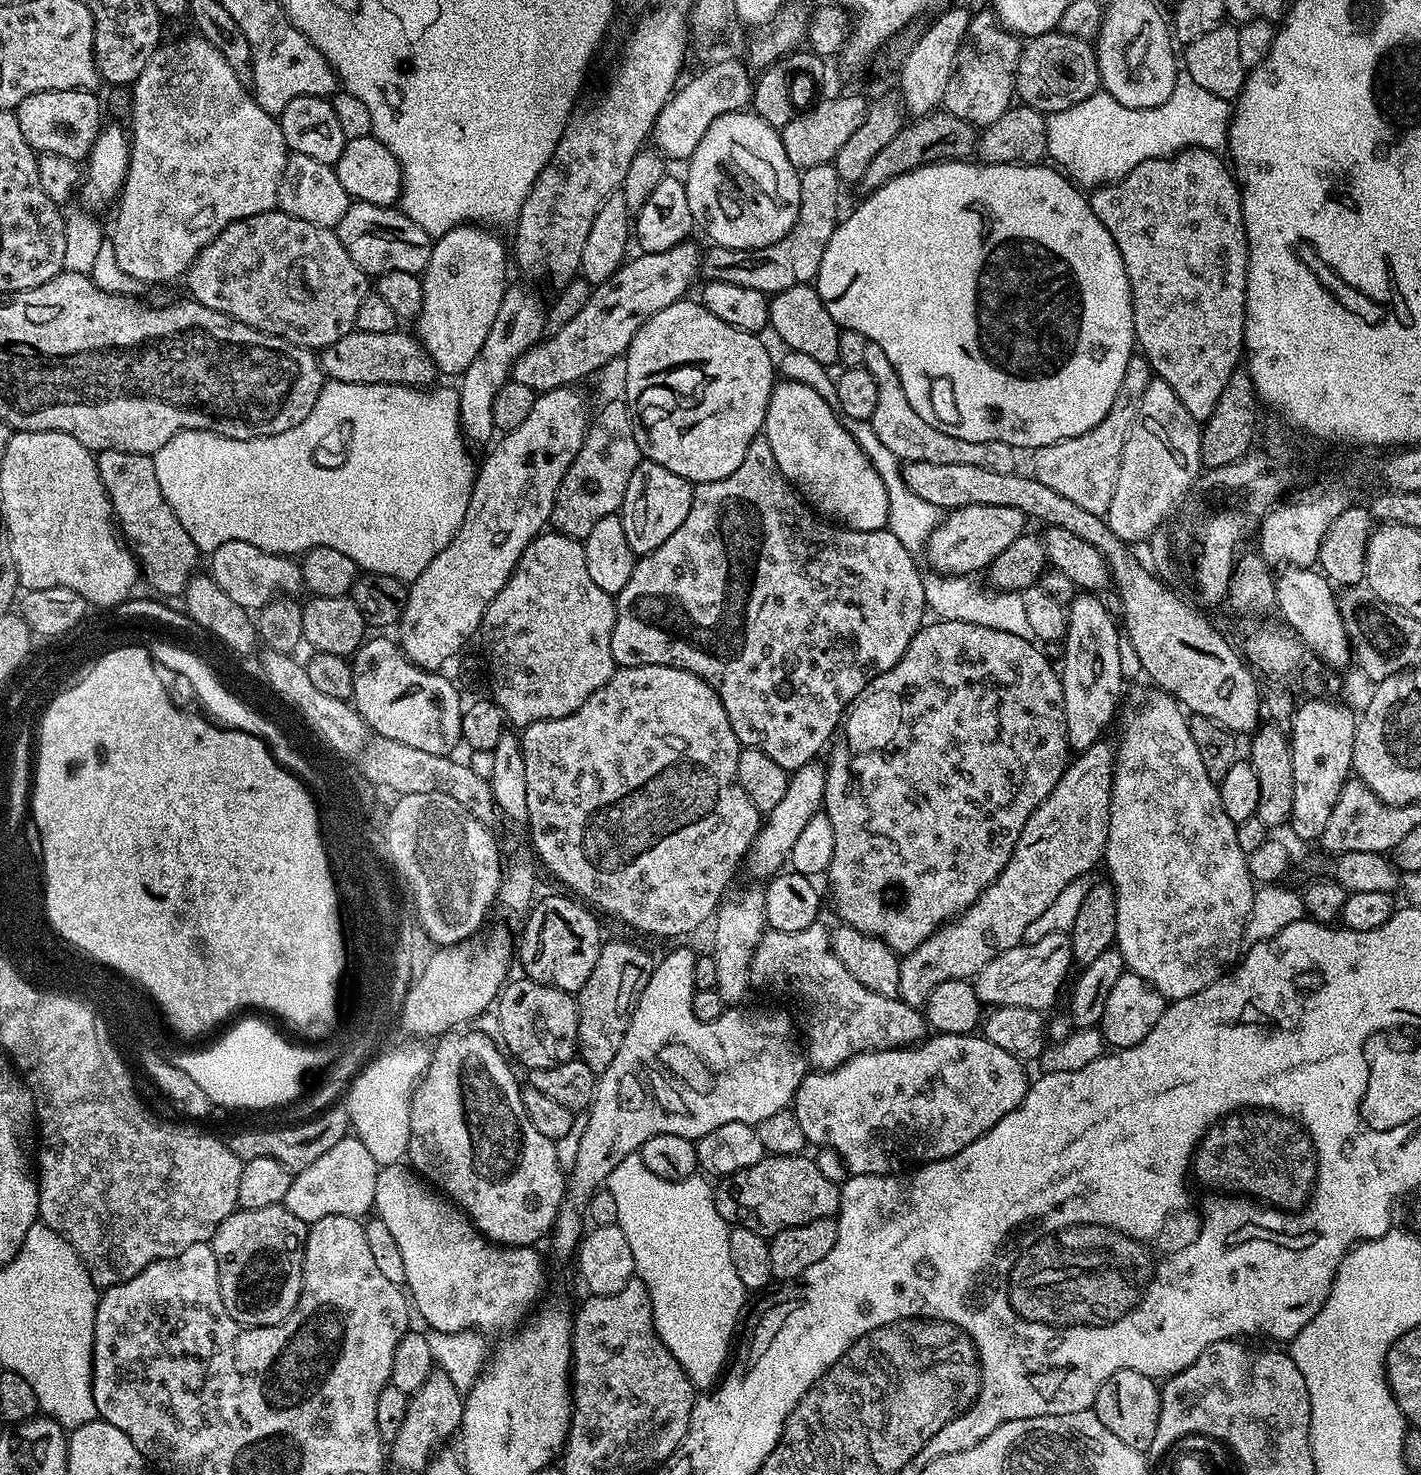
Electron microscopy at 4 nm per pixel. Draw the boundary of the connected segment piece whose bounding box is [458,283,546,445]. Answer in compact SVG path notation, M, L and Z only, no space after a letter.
M514 284L505 287L502 306L498 306L498 314L494 318L494 323L490 325L490 334L486 334L486 342L482 342L482 350L478 350L474 362L466 366L466 370L458 380L460 430L465 441L473 445L474 443L487 445L493 439L497 431L492 413L494 398L497 397L504 384L510 380L514 362L518 362L518 358L526 354L526 350L539 344L545 335L545 301L540 301L538 293L531 292L530 289L523 288L520 284Z

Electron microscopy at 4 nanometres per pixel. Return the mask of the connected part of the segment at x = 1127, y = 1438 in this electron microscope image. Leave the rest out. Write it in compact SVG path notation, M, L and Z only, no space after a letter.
M1117 1370L1102 1382L1096 1395L1094 1405L1096 1416L1100 1419L1100 1426L1115 1443L1134 1446L1134 1450L1147 1453L1154 1442L1154 1430L1158 1430L1158 1414L1160 1413L1160 1388L1157 1381L1146 1374L1138 1374L1138 1370Z

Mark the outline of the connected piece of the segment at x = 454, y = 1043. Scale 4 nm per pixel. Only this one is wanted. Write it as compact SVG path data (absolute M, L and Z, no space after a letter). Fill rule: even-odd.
M453 1030L439 1037L437 1044L440 1045L435 1045L434 1051L431 1053L429 1066L425 1070L424 1075L420 1077L419 1083L412 1093L407 1159L410 1161L411 1167L429 1185L435 1186L447 1199L451 1200L476 1225L480 1235L487 1236L492 1243L513 1248L539 1245L539 1240L547 1232L549 1235L555 1229L556 1216L559 1214L560 1208L566 1199L566 1172L565 1169L560 1169L560 1156L556 1153L556 1148L558 1148L557 1141L546 1138L546 1134L538 1134L538 1129L534 1126L534 1122L530 1122L520 1097L522 1084L516 1081L516 1076L512 1073L513 1065L510 1063L509 1057L498 1047L497 1041L495 1039L492 1041L484 1032L464 1031L468 1030Z

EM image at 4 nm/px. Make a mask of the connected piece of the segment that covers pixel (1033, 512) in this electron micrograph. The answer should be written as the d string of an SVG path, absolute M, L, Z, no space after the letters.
M913 460L907 461L904 464L904 477L906 478L906 486L910 486L910 490L914 490L914 494L918 494L918 498L922 498L925 502L931 502L934 506L938 506L941 510L951 510L954 508L961 508L962 506L1014 506L1014 510L1023 512L1025 517L1031 518L1032 516L1036 520L1041 520L1044 526L1051 526L1053 528L1061 528L1062 530L1070 530L1070 534L1078 534L1078 538L1082 538L1086 542L1090 542L1090 546L1097 548L1102 555L1104 555L1104 561L1108 563L1108 571L1110 573L1111 583L1116 584L1116 588L1120 591L1120 608L1124 611L1124 624L1122 620L1122 628L1126 633L1126 640L1132 643L1132 652L1136 655L1136 660L1138 663L1144 667L1144 672L1157 684L1159 691L1161 693L1167 694L1172 697L1173 700L1179 702L1189 713L1195 714L1197 716L1205 716L1210 718L1214 722L1218 722L1222 725L1226 731L1233 734L1241 734L1240 732L1245 732L1245 734L1251 734L1256 731L1258 725L1262 720L1262 689L1256 685L1256 680L1258 681L1258 676L1255 671L1246 663L1243 655L1239 651L1236 652L1232 649L1232 644L1207 620L1204 616L1199 616L1190 605L1184 600L1179 600L1175 596L1173 589L1169 587L1165 581L1161 580L1159 576L1153 574L1147 567L1143 568L1138 561L1132 557L1132 552L1125 541L1120 540L1115 536L1115 534L1109 530L1108 521L1105 519L1101 513L1091 512L1090 510L1082 510L1082 506L1077 506L1075 502L1070 502L1070 498L1062 498L1062 494L1058 494L1055 490L1050 490L1050 486L1042 486L1042 482L1038 482L1036 477L1031 474L1025 474L1025 476L1020 476L1019 471L1011 472L1010 474L998 474L995 470L985 470L982 466L969 466L969 465L957 465L957 464L943 464L943 462L914 462Z

